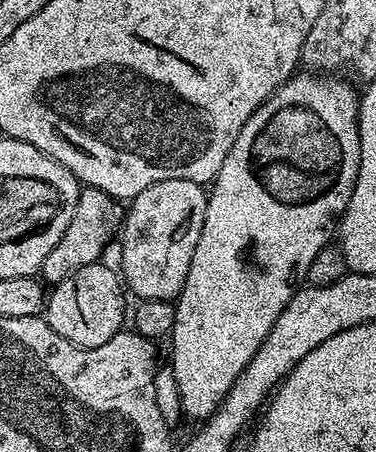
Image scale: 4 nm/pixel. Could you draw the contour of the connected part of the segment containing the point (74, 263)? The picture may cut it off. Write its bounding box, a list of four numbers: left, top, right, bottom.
[41,186,120,285]

